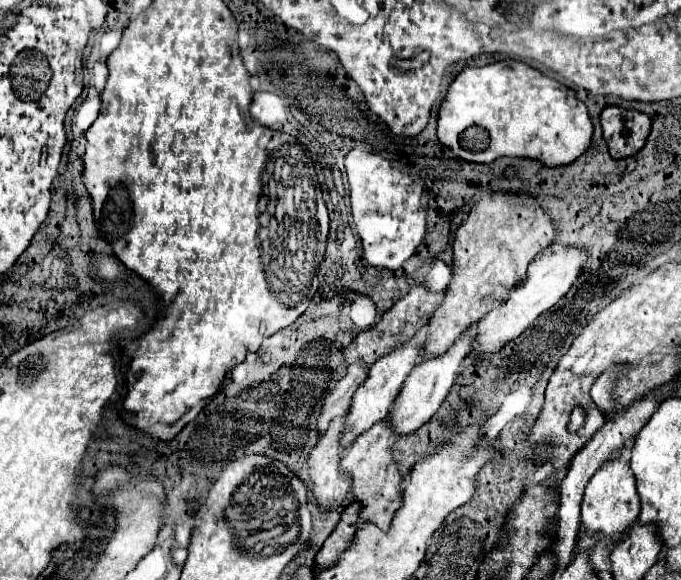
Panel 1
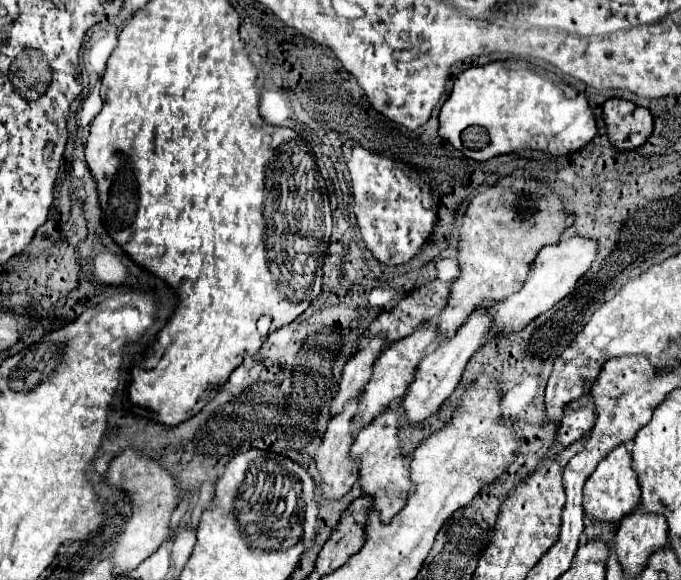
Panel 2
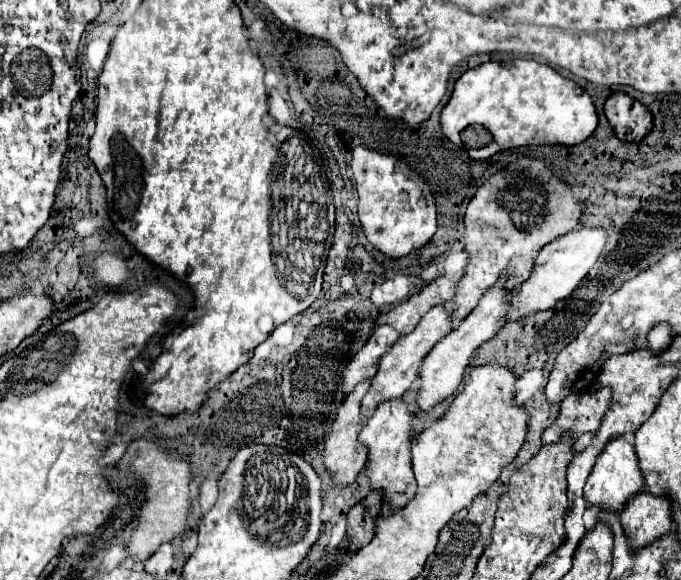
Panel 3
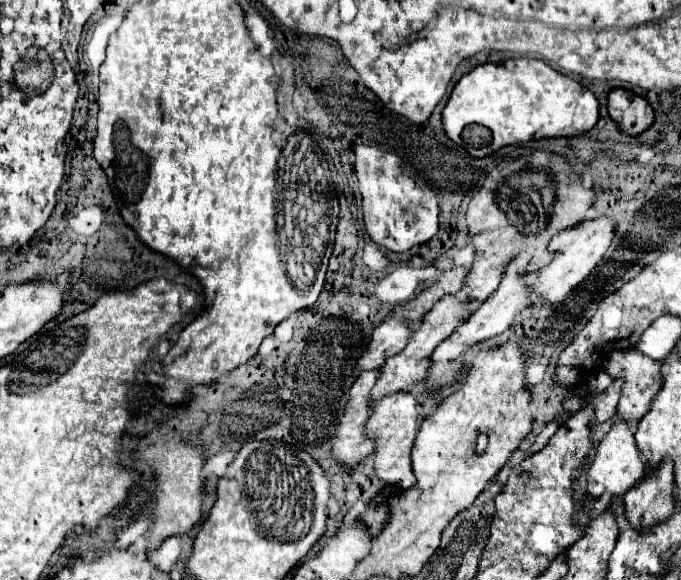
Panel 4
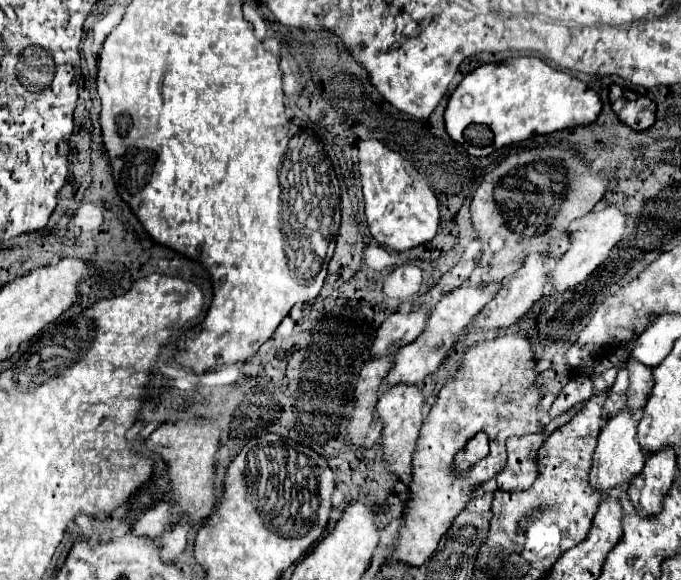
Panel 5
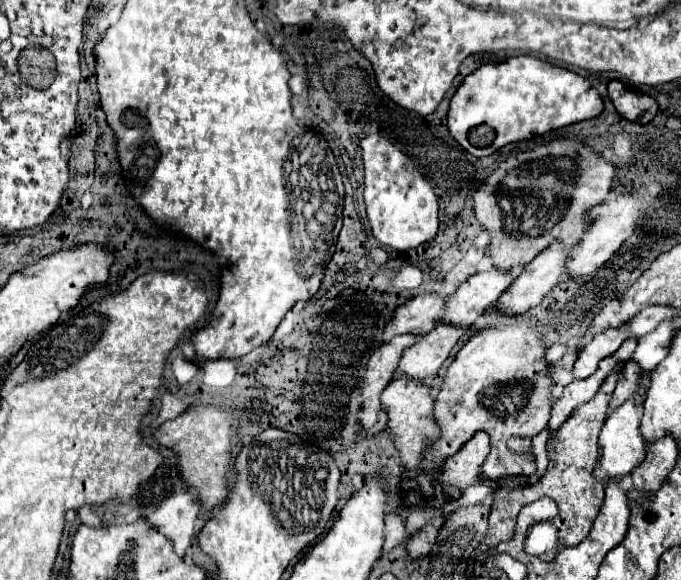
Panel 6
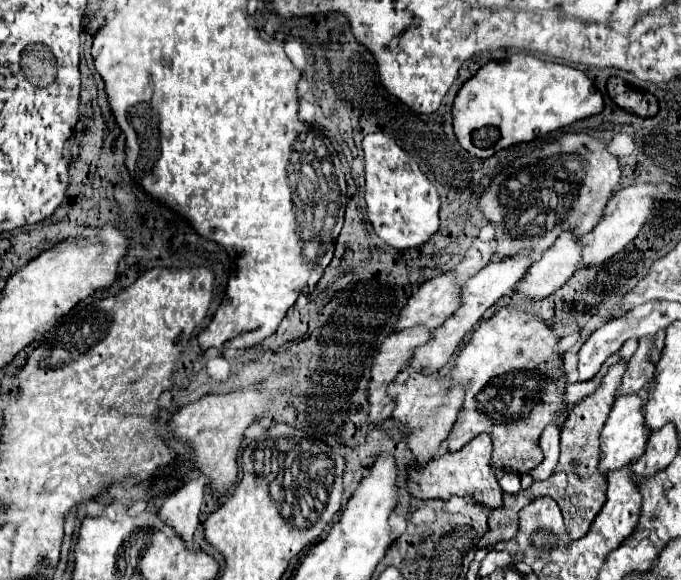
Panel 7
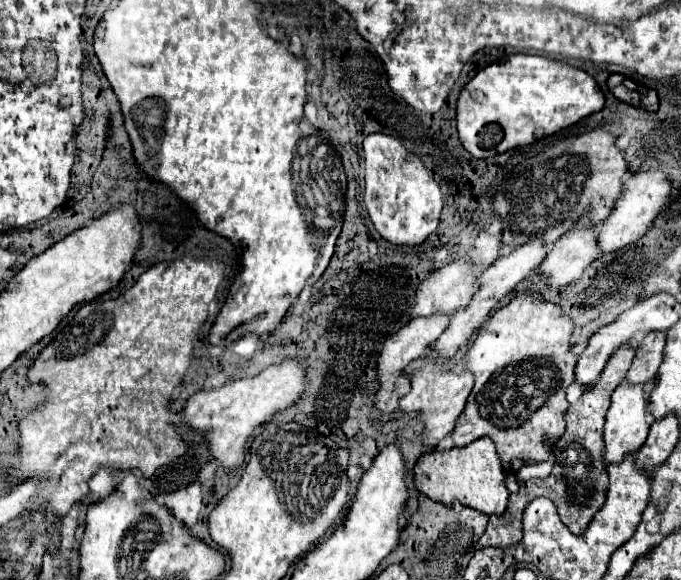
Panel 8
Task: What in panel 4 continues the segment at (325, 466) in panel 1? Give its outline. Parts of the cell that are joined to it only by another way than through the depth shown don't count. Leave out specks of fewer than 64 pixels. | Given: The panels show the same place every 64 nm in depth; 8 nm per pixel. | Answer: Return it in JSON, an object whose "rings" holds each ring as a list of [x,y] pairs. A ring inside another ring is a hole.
{"rings":[[[378,370],[362,372],[360,378],[352,384],[350,398],[344,406],[344,414],[330,442],[332,458],[340,462],[348,470],[348,474],[374,450],[374,442],[364,434],[364,424],[370,416],[370,406],[366,398],[376,382],[376,376]]]}

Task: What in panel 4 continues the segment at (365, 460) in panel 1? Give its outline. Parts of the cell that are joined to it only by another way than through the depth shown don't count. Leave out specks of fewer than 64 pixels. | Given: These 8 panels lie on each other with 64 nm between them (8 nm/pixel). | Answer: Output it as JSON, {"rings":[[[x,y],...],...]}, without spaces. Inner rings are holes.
{"rings":[[[396,392],[372,408],[370,420],[366,422],[366,436],[374,440],[374,472],[384,482],[394,486],[396,490],[404,492],[416,484],[416,478],[412,470],[406,472],[406,464],[410,466],[410,450],[414,444],[414,438],[418,434],[418,412],[414,406],[414,396],[408,392]]]}

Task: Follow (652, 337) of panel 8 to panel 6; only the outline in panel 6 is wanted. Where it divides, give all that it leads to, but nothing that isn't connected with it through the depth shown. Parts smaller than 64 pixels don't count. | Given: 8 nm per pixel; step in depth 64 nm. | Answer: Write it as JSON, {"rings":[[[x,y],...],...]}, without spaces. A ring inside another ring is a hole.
{"rings":[[[626,362],[624,368],[620,370],[620,378],[616,384],[616,390],[610,400],[610,412],[620,406],[620,402],[626,402],[632,398],[638,390],[638,380],[640,380],[640,366],[636,362]]]}

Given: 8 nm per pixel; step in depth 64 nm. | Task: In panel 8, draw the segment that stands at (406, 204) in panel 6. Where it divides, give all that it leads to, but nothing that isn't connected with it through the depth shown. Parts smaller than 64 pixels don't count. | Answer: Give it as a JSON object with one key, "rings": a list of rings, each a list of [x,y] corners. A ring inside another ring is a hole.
{"rings":[[[377,132],[367,135],[362,142],[365,164],[365,190],[364,202],[368,208],[368,216],[378,230],[378,234],[392,242],[392,244],[406,244],[406,246],[418,246],[422,244],[436,228],[438,228],[438,216],[442,210],[442,192],[440,186],[434,182],[434,178],[424,168],[422,160],[407,160],[412,154],[407,154],[403,142],[398,142],[388,134]]]}

